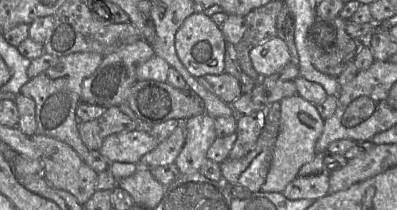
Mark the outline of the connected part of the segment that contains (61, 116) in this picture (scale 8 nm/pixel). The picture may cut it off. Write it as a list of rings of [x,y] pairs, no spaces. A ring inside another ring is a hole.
[[[78,52],[58,58],[57,63],[29,79],[20,89],[20,94],[35,102],[37,134],[60,140],[71,146],[86,162],[89,150],[79,134],[76,109],[81,102],[82,83],[92,75],[102,62],[103,56],[93,52]]]

